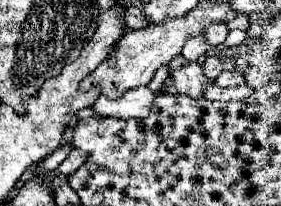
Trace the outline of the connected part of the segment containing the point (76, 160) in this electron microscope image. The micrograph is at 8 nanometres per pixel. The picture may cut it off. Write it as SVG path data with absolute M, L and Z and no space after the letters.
M73 148L73 152L67 156L67 160L57 168L57 174L63 174L63 176L73 174L75 170L79 170L85 164L85 160L87 160L87 154L77 150L77 148Z

